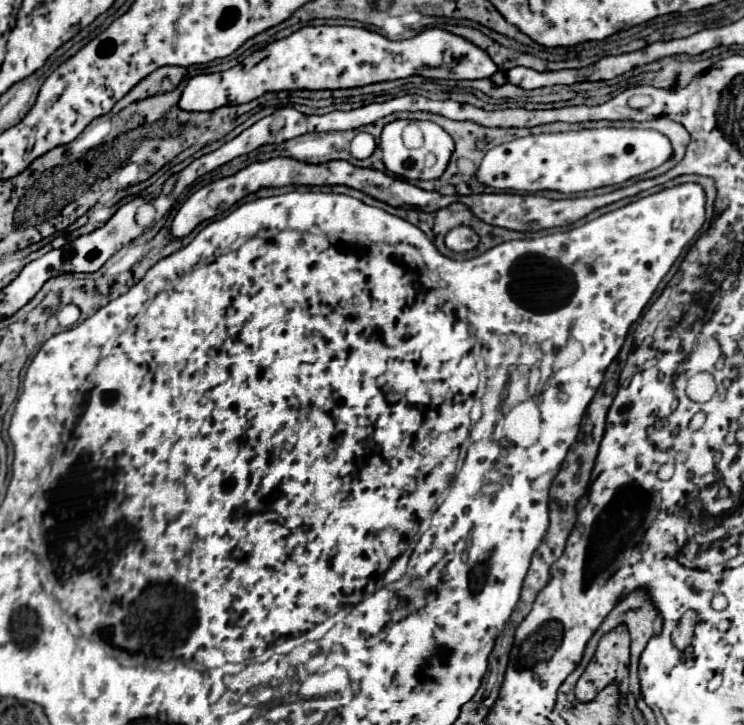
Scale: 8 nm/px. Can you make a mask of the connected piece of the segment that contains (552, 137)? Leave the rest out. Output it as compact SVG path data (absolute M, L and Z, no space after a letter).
M595 128L579 132L539 134L517 138L489 150L477 170L477 180L495 190L557 190L563 194L573 194L601 186L623 184L661 166L671 158L671 154L673 148L669 138L657 130Z

